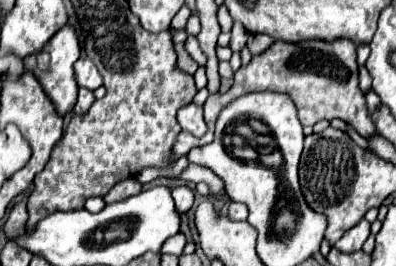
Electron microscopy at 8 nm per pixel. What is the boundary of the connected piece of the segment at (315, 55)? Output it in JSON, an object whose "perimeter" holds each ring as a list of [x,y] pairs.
{"perimeter":[[[336,40],[336,42],[274,42],[266,52],[254,56],[248,66],[240,66],[234,74],[234,84],[226,94],[210,94],[204,104],[204,120],[208,132],[202,138],[192,136],[190,132],[182,130],[172,146],[172,162],[180,160],[196,146],[206,146],[214,138],[214,122],[218,112],[230,104],[234,98],[248,94],[248,92],[284,92],[292,98],[298,110],[298,118],[302,126],[314,126],[318,120],[334,120],[340,118],[350,124],[362,138],[376,136],[376,126],[366,110],[366,98],[358,88],[358,64],[356,64],[356,46],[350,40]]]}

